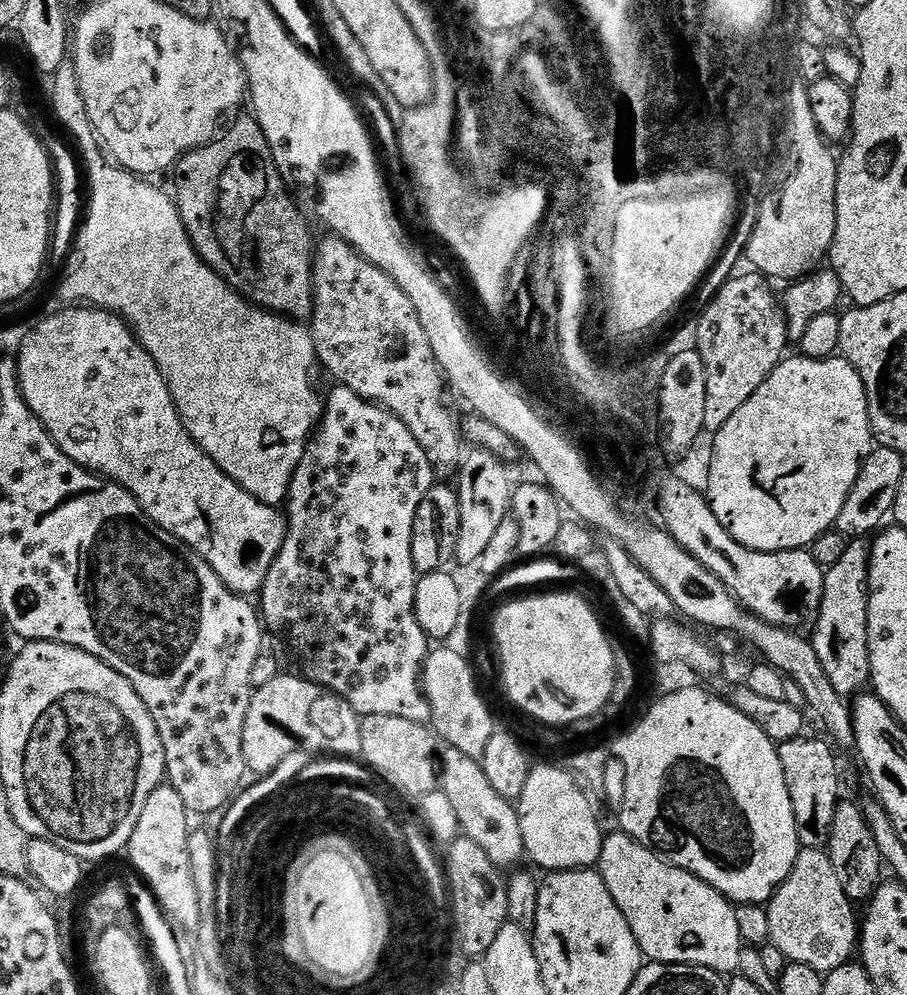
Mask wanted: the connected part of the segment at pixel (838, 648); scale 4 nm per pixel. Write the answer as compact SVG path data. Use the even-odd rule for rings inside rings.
M867 539L851 541L845 547L842 558L834 562L824 573L824 593L820 598L820 610L811 625L810 643L821 663L822 670L830 678L830 686L845 698L852 698L870 680L866 633L868 609L866 607L866 561L870 551ZM816 624L816 625L815 625ZM860 688L860 689L859 689Z

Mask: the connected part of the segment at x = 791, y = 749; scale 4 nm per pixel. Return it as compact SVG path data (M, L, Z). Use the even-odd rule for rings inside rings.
M804 739L787 740L786 743L779 745L778 751L782 774L786 780L786 790L794 806L798 844L801 849L823 849L828 843L830 826L836 813L837 803L841 799L840 776L836 773L836 756L832 753L833 745L827 739L824 739L825 741Z

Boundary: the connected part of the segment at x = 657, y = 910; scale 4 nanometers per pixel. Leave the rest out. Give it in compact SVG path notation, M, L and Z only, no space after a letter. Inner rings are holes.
M613 832L613 836L603 837L598 871L610 898L626 918L641 953L657 964L687 966L712 974L735 973L742 951L736 908L697 876L659 860L623 832Z

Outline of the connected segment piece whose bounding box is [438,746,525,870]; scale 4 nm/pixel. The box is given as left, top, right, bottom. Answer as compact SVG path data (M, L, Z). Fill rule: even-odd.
M445 747L438 756L438 788L454 808L463 839L479 846L497 869L515 869L519 865L516 863L525 859L520 815L509 801L503 800L490 786L490 782L486 782L480 760L471 760L454 748Z

